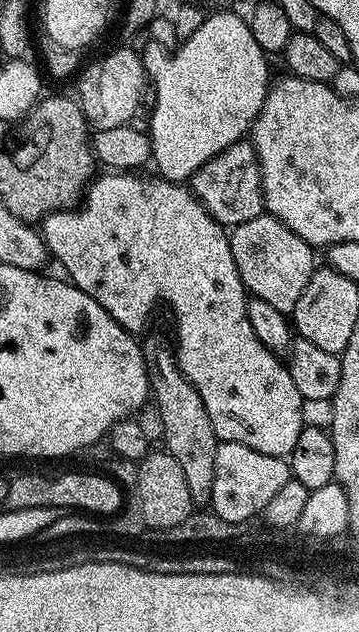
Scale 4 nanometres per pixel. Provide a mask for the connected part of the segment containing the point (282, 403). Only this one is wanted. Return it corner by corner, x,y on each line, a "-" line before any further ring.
105,171
101,174
94,176
93,180
89,182
83,200
71,209
60,209
58,213
48,213
45,216
44,221
40,222
39,232
41,237
45,240
45,248
49,250
52,260
58,261
59,264
65,268
64,276
68,278
72,284
76,285
78,289
81,289
87,295
91,295
91,299
95,299
99,303
99,307
103,307
103,311
107,311
107,315
111,315
111,319
115,319
115,323
119,323
123,328
128,329
130,333
137,335
140,334
140,329
144,327
149,321
149,316
153,313
153,308
162,301
163,304
169,305
169,309
173,312
173,325
177,328
177,341
175,340
175,352
177,354
177,365
183,371
183,375
191,384
195,387
195,391
199,391
199,399
203,399
203,407
207,407
207,415
211,415
211,427
215,427
215,435
218,442
234,441
235,443
243,443
247,447
255,447
255,451
263,451
263,455
275,455
276,457
288,458
289,454
293,452
295,443
299,443
299,435
303,426
306,424
305,413
303,408
303,402
299,391
295,391
295,379
291,379
286,362
282,360
278,354
271,352
267,347
263,347
263,343
259,339
259,335
255,335
255,327
251,327
249,322
249,301
247,300
247,290
245,284
241,282
241,276
239,271
235,267
235,259
231,255
231,243
229,242
229,233
226,226
220,225
211,214
208,213
201,205
201,200
193,193
192,188
188,184
178,183
175,181
166,181
164,177
160,175
152,175
153,177
141,177
145,175
138,175
133,171

